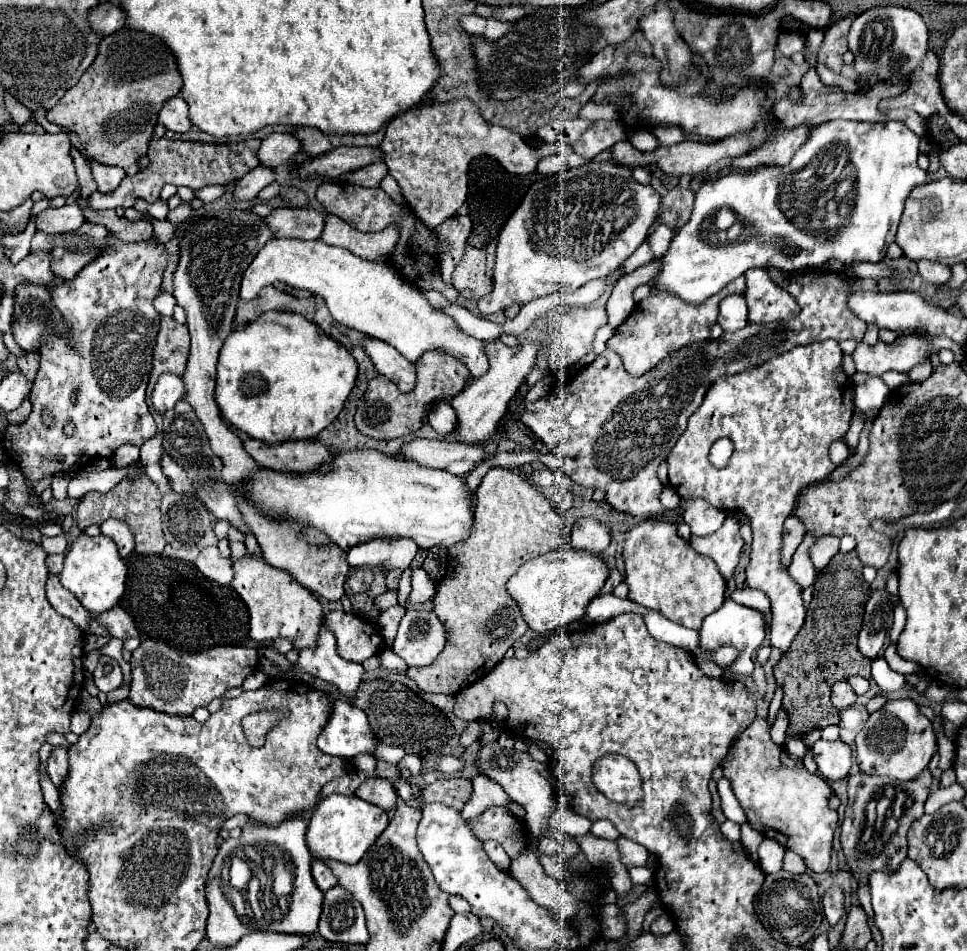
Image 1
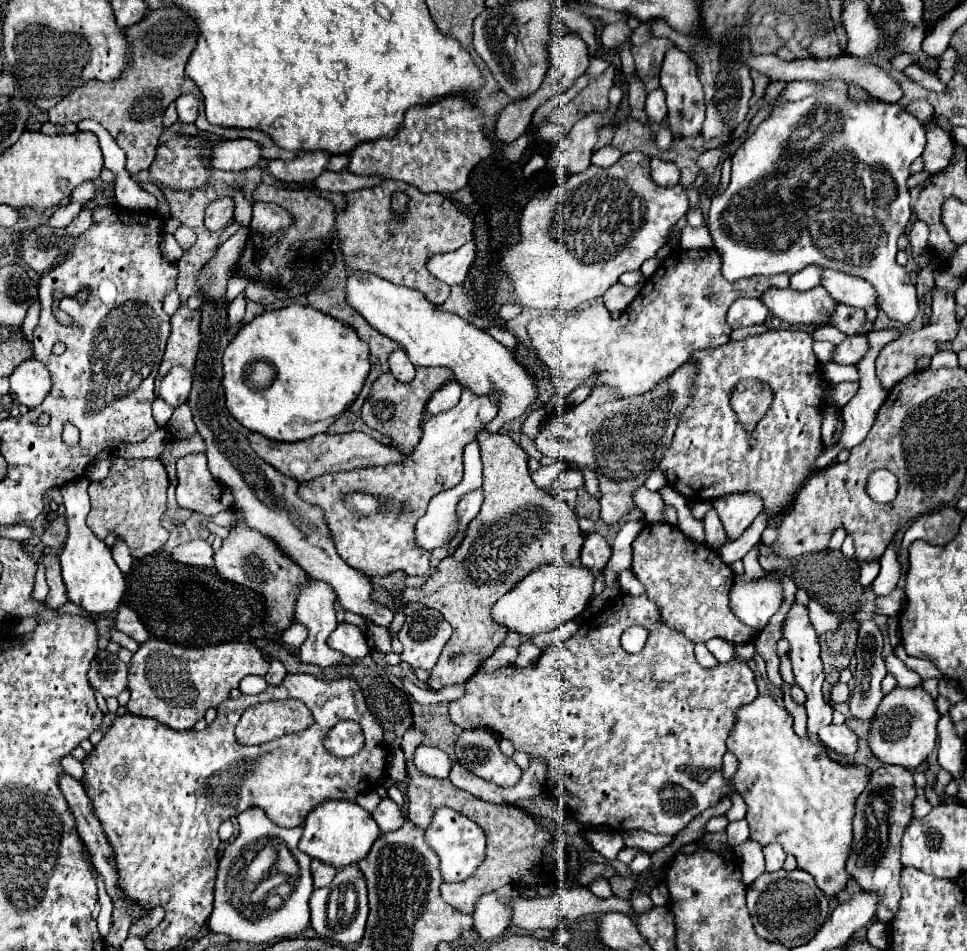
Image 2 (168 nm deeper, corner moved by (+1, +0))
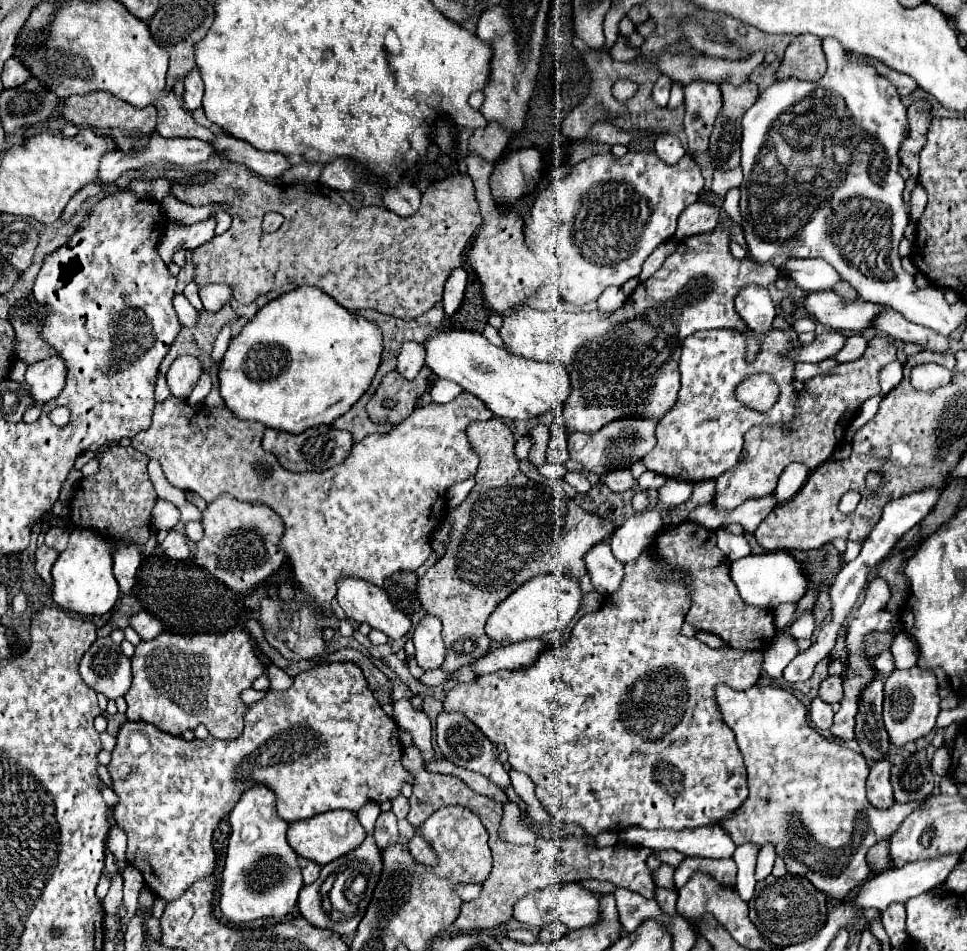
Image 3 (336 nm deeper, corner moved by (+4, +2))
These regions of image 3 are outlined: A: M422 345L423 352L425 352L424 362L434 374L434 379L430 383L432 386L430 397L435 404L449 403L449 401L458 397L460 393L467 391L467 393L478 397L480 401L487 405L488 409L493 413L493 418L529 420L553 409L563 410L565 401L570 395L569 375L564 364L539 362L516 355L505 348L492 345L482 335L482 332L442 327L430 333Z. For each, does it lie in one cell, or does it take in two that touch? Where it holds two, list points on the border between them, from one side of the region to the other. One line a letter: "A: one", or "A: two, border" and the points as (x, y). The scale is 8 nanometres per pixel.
A: two, border (434, 377), (453, 381), (463, 390)

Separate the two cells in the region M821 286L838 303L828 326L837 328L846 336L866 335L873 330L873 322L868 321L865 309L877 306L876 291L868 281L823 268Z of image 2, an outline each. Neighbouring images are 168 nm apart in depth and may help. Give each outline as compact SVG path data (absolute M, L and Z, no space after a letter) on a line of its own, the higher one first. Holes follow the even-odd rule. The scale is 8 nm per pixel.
M823 268L821 286L838 304L865 310L877 306L876 291L865 279L847 275L842 271Z
M837 304L828 326L837 328L846 336L866 335L873 330L873 322L868 321L865 310L845 304Z

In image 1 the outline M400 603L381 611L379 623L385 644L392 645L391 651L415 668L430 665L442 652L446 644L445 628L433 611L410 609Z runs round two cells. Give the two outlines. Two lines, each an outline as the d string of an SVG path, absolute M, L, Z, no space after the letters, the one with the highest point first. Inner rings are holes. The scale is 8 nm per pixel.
M400 603L381 611L379 616L379 623L381 624L382 636L385 644L393 645L398 632L400 620L404 617L407 605L400 605Z
M406 610L391 651L415 668L430 665L446 644L445 628L433 611Z

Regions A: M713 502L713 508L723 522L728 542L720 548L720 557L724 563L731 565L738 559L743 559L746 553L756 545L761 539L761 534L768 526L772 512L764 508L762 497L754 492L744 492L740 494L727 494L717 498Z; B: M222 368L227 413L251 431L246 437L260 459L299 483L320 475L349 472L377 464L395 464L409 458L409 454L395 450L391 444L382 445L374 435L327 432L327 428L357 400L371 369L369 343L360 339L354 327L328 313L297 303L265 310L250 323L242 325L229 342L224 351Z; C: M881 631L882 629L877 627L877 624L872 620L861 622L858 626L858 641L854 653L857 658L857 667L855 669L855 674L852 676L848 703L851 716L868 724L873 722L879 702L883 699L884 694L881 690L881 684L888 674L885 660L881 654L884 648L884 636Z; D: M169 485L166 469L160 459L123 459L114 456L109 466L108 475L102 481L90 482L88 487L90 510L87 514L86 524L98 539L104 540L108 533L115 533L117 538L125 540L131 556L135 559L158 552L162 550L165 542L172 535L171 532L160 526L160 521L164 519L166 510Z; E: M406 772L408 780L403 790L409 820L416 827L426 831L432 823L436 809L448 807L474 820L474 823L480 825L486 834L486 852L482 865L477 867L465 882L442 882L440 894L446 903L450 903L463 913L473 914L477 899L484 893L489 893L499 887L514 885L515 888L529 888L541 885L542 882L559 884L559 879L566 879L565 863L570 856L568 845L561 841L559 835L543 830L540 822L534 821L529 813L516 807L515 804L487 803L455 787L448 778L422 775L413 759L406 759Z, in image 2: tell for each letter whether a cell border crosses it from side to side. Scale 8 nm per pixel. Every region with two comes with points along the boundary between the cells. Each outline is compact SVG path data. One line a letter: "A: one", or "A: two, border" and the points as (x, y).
A: two, border (763, 507), (750, 525), (737, 538), (728, 542)
B: two, border (251, 432), (256, 431), (268, 438), (285, 441), (300, 440), (318, 432), (326, 432)
C: one
D: one
E: one

